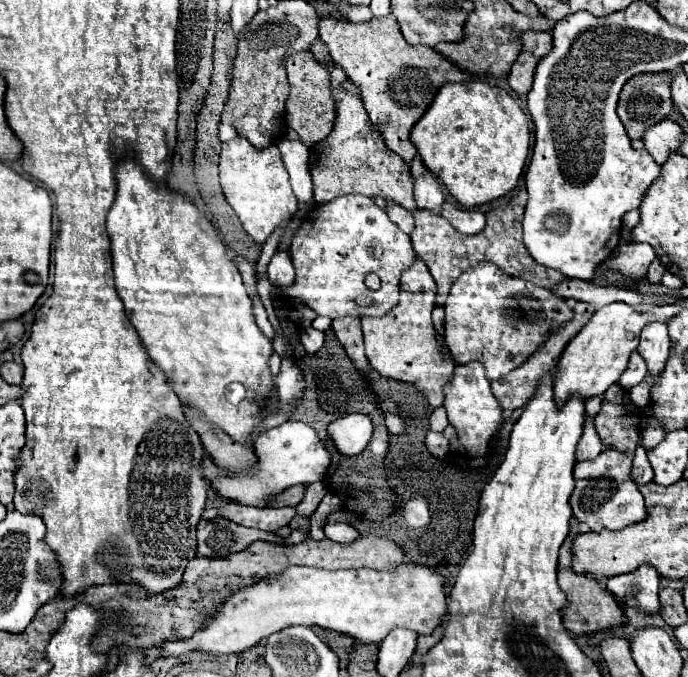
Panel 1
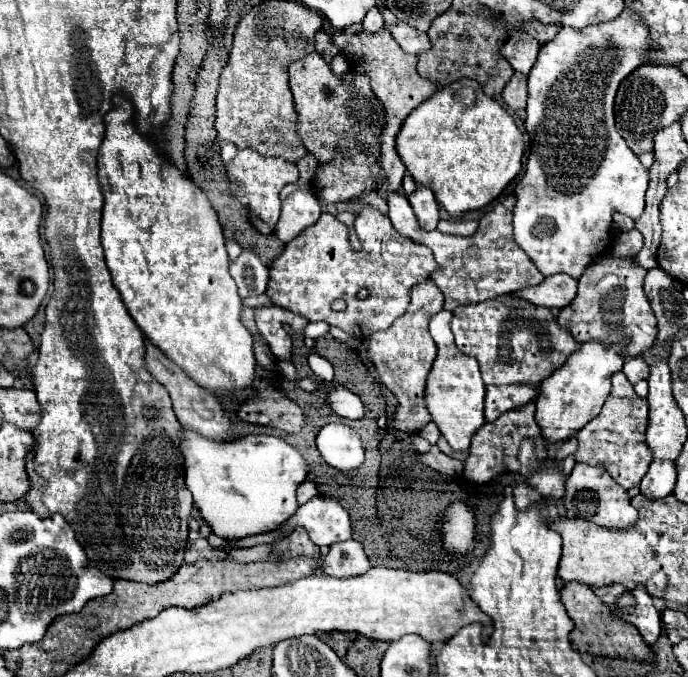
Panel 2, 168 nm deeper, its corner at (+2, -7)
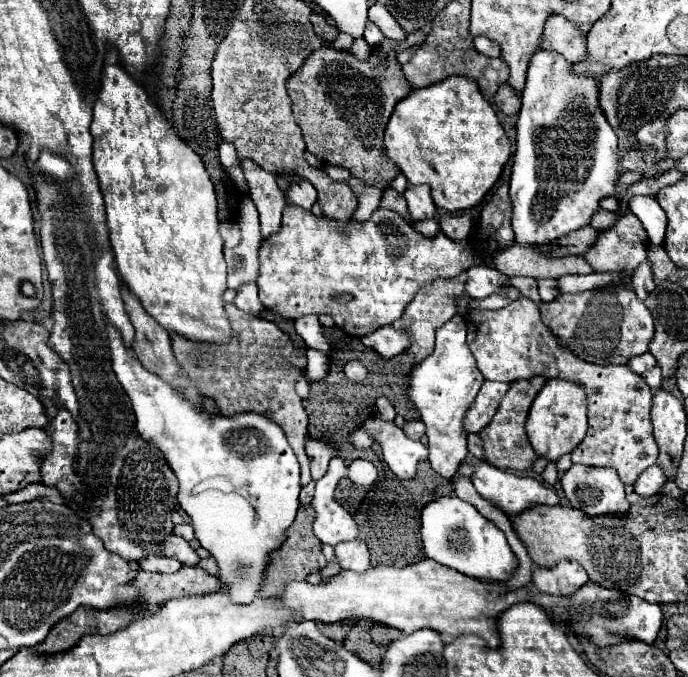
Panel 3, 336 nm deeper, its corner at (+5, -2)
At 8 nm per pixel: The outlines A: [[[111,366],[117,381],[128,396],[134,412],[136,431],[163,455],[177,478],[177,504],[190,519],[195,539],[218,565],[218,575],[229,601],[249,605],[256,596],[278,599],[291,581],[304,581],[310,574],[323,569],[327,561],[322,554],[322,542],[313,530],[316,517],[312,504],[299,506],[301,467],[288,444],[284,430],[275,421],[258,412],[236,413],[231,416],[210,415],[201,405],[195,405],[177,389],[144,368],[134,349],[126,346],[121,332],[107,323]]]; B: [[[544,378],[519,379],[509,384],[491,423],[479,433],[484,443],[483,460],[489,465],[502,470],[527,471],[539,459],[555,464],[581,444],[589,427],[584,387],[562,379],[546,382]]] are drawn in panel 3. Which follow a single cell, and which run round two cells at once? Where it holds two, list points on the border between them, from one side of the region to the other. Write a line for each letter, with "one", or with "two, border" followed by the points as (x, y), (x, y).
A: two, border (299, 506), (286, 531), (286, 537), (270, 556), (259, 595)
B: two, border (547, 382), (531, 402), (524, 424), (525, 433), (533, 451), (540, 458)

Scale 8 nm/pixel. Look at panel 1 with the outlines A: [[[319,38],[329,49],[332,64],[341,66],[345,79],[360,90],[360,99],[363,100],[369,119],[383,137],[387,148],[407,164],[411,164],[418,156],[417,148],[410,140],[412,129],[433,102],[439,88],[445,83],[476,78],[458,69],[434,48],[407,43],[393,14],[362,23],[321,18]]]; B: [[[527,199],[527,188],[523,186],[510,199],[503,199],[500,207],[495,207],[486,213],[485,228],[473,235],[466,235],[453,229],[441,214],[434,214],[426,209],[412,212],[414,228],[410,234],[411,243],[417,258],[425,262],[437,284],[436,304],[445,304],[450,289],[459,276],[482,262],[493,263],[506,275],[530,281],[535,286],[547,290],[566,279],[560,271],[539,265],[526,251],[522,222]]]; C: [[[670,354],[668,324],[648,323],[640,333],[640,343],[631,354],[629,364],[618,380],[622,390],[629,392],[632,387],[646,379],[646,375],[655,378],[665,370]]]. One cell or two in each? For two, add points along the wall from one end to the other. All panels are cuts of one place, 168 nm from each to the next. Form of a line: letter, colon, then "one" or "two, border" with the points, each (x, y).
A: one
B: one
C: two, border (636, 349), (644, 360), (648, 373)

